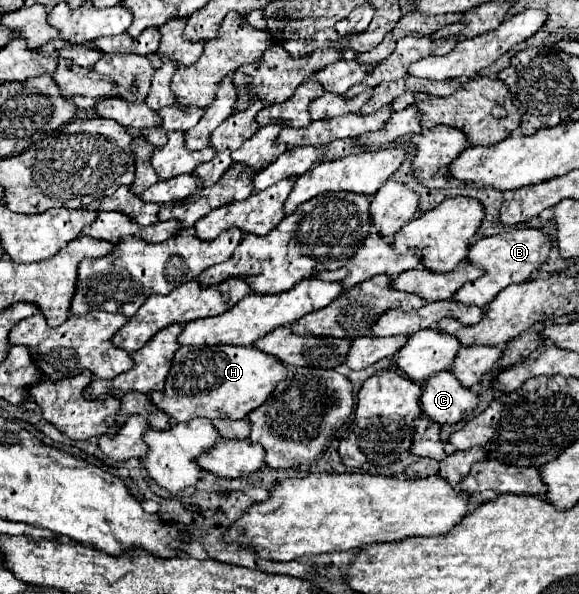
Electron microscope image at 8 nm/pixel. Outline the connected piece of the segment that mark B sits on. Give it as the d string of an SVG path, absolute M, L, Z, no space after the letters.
M511 228L503 234L489 236L489 238L477 238L471 242L471 248L467 252L467 262L485 270L485 274L473 282L467 282L453 294L453 302L465 304L465 306L481 306L485 308L503 288L511 284L519 284L531 278L539 270L539 266L545 262L551 248L551 240L535 228Z

